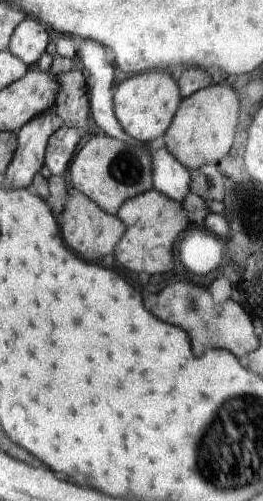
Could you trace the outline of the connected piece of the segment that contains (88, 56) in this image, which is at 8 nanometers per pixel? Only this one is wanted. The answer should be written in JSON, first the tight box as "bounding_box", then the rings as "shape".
{"bounding_box":[78,40,136,143],"shape":[[[85,40],[78,53],[81,68],[87,69],[89,77],[93,79],[93,87],[88,92],[93,121],[109,137],[125,143],[135,143],[136,141],[125,133],[114,112],[115,71],[112,68],[109,50],[99,42]]]}

